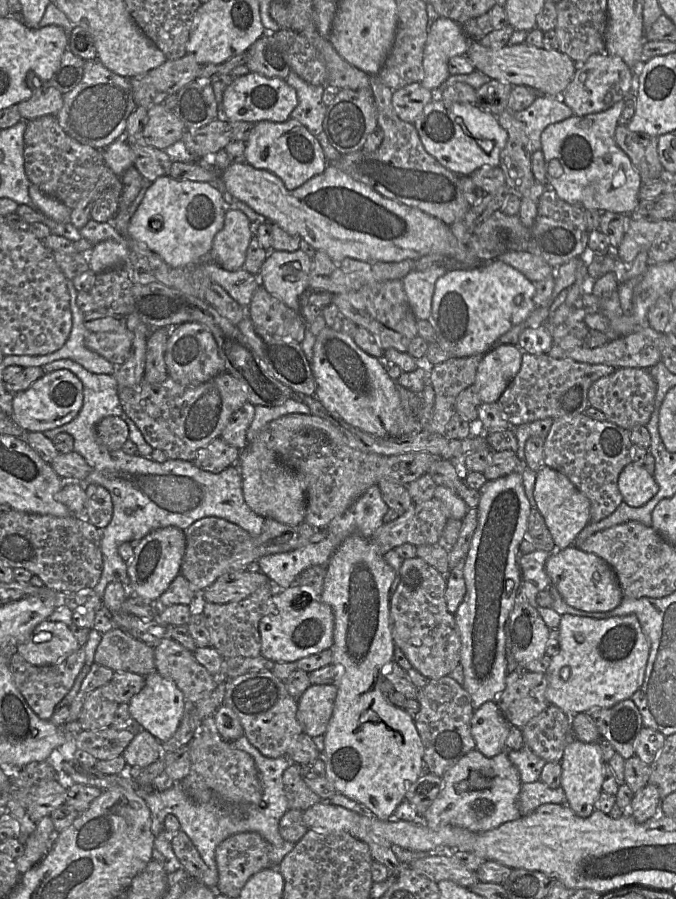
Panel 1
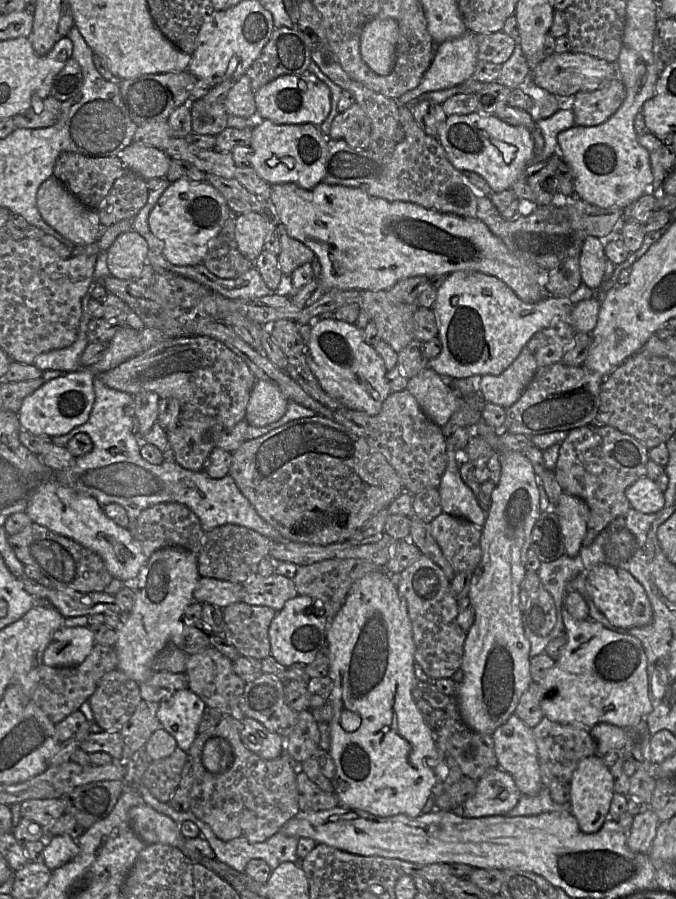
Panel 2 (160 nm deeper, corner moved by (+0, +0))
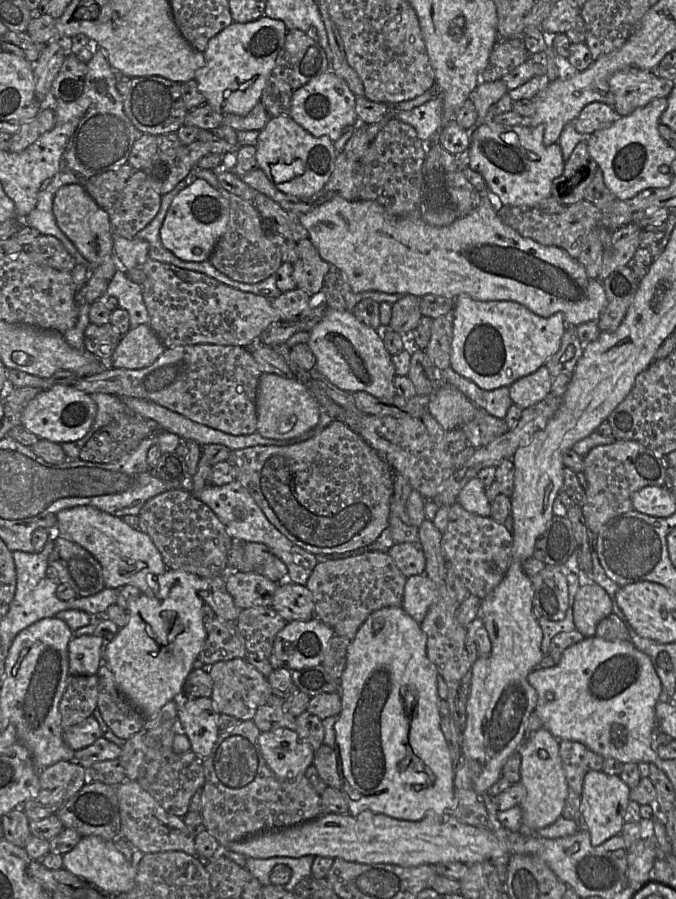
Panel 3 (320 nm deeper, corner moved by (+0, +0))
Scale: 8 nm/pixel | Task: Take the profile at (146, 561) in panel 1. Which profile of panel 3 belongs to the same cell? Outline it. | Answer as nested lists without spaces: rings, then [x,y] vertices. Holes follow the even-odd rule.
[[[167,569],[158,575],[157,581],[159,584],[157,596],[150,597],[141,593],[129,601],[126,609],[129,620],[109,642],[104,660],[104,664],[114,675],[118,690],[145,718],[154,717],[167,702],[178,699],[207,637],[203,618],[205,603],[200,595],[202,577],[182,570]]]

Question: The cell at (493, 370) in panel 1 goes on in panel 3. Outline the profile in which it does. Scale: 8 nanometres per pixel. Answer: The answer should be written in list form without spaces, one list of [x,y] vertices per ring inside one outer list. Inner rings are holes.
[[[546,365],[534,373],[516,380],[509,388],[513,403],[522,409],[528,408],[551,393],[552,376]]]

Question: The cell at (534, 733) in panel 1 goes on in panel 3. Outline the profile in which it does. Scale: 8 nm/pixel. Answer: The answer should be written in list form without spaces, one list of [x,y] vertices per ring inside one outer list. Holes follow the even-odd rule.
[[[560,740],[559,754],[568,786],[577,795],[582,793],[584,777],[589,771],[603,770],[604,757],[580,742]]]

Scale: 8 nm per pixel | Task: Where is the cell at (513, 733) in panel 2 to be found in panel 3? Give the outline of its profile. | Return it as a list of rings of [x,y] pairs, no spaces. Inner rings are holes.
[[[542,727],[517,750],[521,756],[520,783],[525,788],[525,797],[520,804],[524,833],[543,829],[562,816],[569,786],[559,754],[559,743],[560,740]]]

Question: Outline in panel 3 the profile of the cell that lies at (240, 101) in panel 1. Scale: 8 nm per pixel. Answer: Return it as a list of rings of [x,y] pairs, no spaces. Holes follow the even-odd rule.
[[[326,72],[294,92],[288,116],[313,136],[328,136],[335,142],[344,130],[358,123],[355,99],[356,95],[342,78],[333,72]]]

